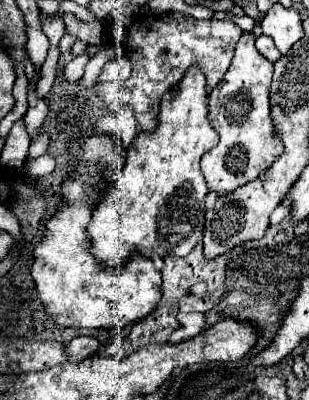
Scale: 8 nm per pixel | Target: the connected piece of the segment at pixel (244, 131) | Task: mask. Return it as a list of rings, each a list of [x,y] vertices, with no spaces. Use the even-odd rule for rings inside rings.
[[[243,34],[237,42],[233,62],[221,80],[221,90],[215,86],[209,94],[209,122],[219,134],[217,146],[201,158],[201,170],[209,192],[217,192],[219,196],[231,194],[239,186],[267,172],[283,154],[283,142],[275,134],[269,108],[271,76],[273,64],[257,52],[255,36]]]

